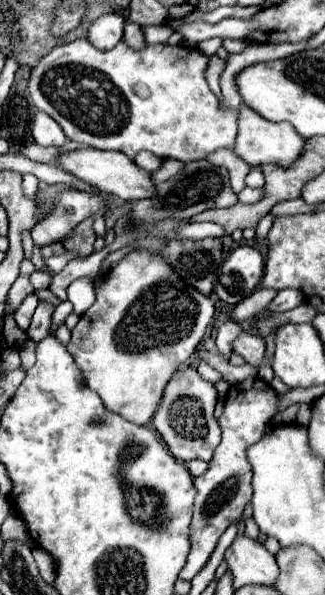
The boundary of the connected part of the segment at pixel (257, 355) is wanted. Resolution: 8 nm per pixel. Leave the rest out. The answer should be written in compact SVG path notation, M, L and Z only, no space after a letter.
M242 333L236 341L234 341L234 353L242 355L244 361L252 367L260 367L264 363L264 355L266 355L266 343L260 335L250 335L250 333Z

